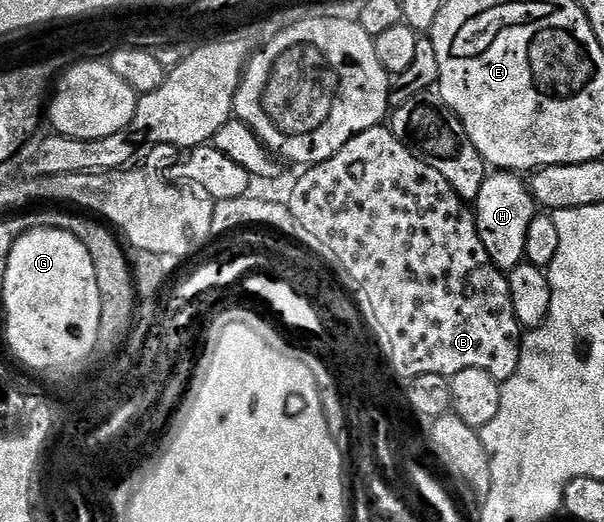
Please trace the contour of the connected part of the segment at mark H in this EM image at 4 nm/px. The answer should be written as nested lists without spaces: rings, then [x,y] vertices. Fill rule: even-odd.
[[[492,172],[482,184],[474,203],[474,213],[478,224],[478,236],[486,244],[490,260],[499,270],[505,272],[514,269],[519,262],[525,261],[526,236],[530,232],[530,220],[538,213],[536,202],[527,181],[524,182],[516,172]]]

